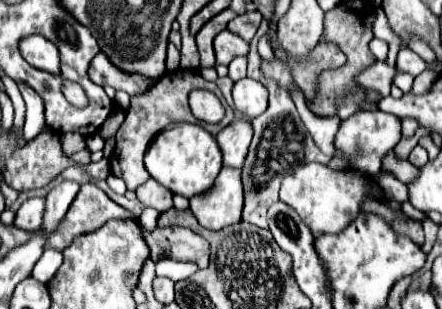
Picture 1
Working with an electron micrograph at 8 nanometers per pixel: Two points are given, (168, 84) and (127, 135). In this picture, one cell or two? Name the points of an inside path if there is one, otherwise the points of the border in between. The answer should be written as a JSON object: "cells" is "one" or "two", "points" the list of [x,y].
{"cells":"one","points":[[136,136]]}

